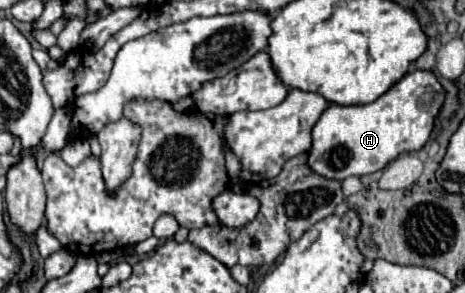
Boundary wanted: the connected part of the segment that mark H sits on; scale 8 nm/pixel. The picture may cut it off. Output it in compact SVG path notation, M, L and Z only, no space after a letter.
M414 70L402 76L388 92L370 104L330 104L312 128L312 146L306 164L314 174L330 180L378 172L396 156L416 152L426 144L442 102L444 90L436 76L432 72Z

